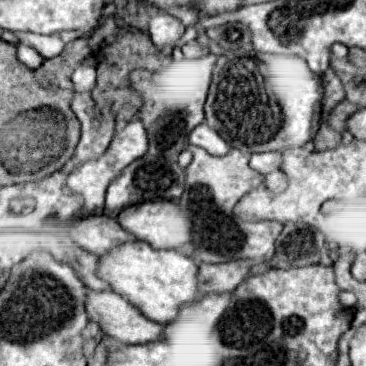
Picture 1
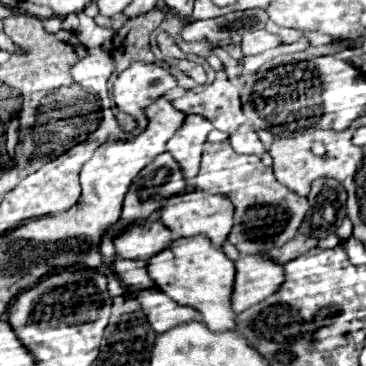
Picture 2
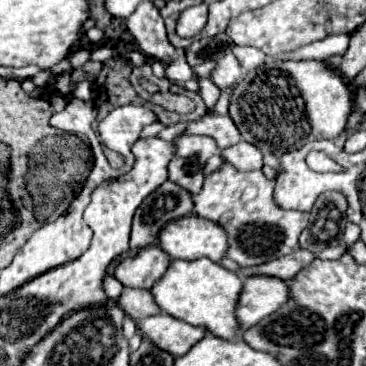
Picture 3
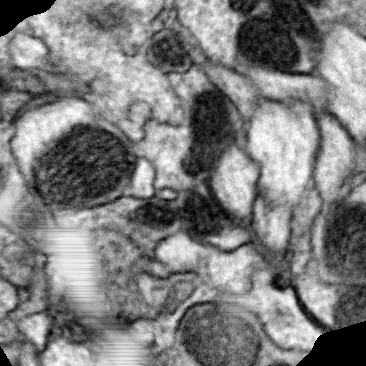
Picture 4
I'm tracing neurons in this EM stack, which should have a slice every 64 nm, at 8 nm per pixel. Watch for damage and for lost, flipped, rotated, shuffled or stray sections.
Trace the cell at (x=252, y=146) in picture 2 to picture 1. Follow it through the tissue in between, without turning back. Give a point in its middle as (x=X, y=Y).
(x=204, y=136)

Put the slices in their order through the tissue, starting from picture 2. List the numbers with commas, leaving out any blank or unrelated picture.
2, 3, 4, 1

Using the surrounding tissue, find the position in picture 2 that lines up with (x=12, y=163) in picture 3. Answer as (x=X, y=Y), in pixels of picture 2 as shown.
(x=17, y=110)

